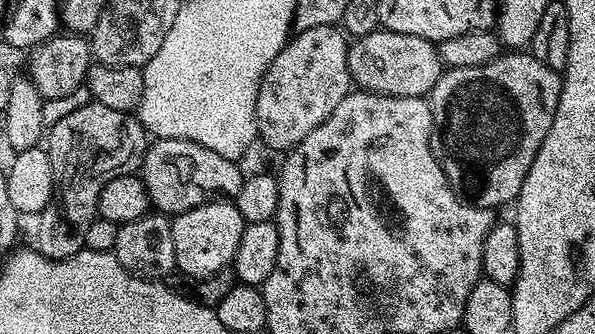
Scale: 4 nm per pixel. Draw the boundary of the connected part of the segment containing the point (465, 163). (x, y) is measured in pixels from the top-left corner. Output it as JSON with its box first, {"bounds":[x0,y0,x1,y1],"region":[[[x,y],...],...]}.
{"bounds":[430,52,562,208],"region":[[[504,52],[499,58],[490,60],[490,64],[478,64],[478,68],[448,68],[444,75],[434,84],[430,95],[430,105],[432,107],[432,151],[436,153],[436,159],[440,161],[440,166],[444,170],[444,175],[448,177],[449,183],[465,199],[471,200],[475,205],[485,208],[497,208],[515,203],[516,197],[520,195],[522,180],[526,180],[526,172],[530,172],[530,164],[534,164],[534,156],[538,148],[542,148],[542,140],[546,140],[546,132],[550,132],[550,124],[554,124],[554,112],[558,108],[558,96],[562,78],[557,71],[551,70],[542,60],[538,60],[531,52]]]}

